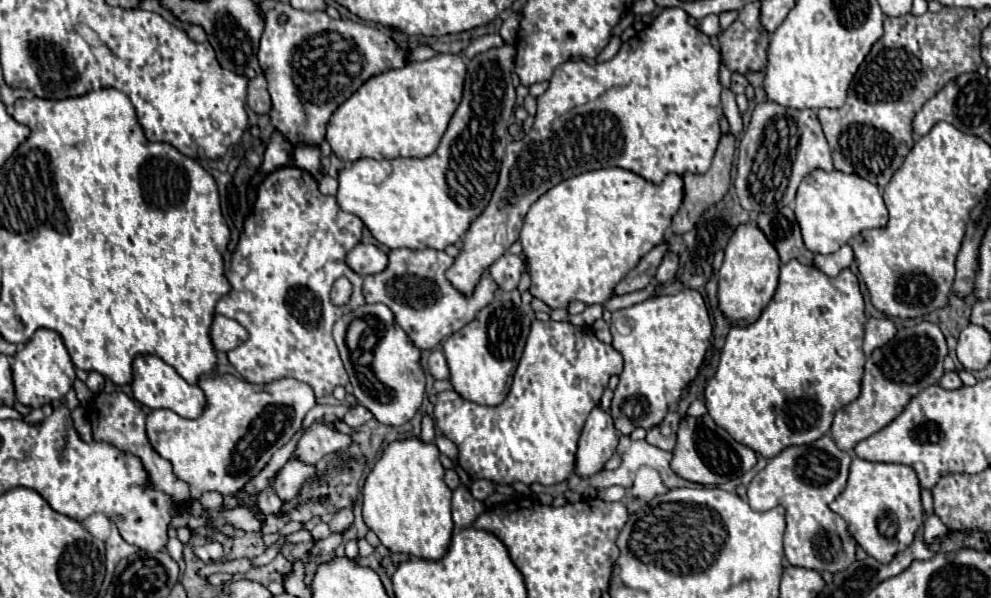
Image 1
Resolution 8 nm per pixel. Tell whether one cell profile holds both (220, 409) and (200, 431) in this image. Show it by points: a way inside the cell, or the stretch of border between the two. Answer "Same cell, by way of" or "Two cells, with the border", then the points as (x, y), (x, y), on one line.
Same cell, by way of (204, 425)

